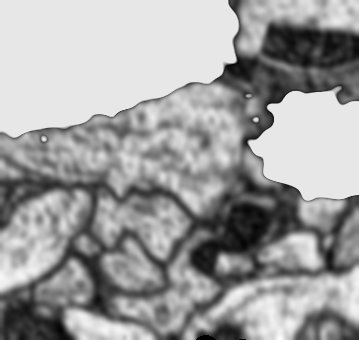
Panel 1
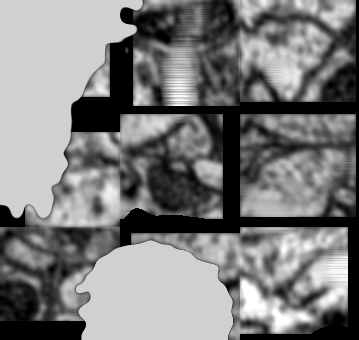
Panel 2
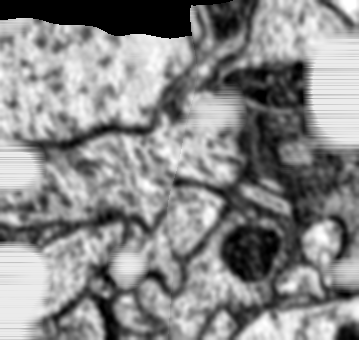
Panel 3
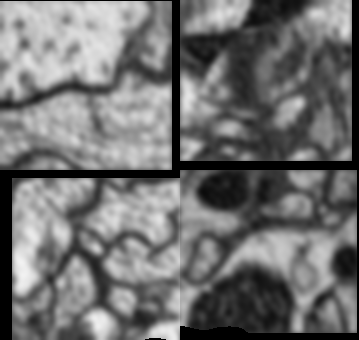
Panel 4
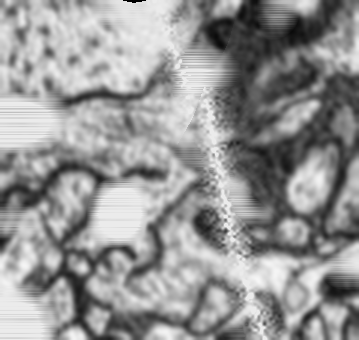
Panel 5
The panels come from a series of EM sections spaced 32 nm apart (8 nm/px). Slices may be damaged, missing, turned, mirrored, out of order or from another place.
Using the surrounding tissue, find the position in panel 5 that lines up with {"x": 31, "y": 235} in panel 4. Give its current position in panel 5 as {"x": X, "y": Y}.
{"x": 22, "y": 266}

